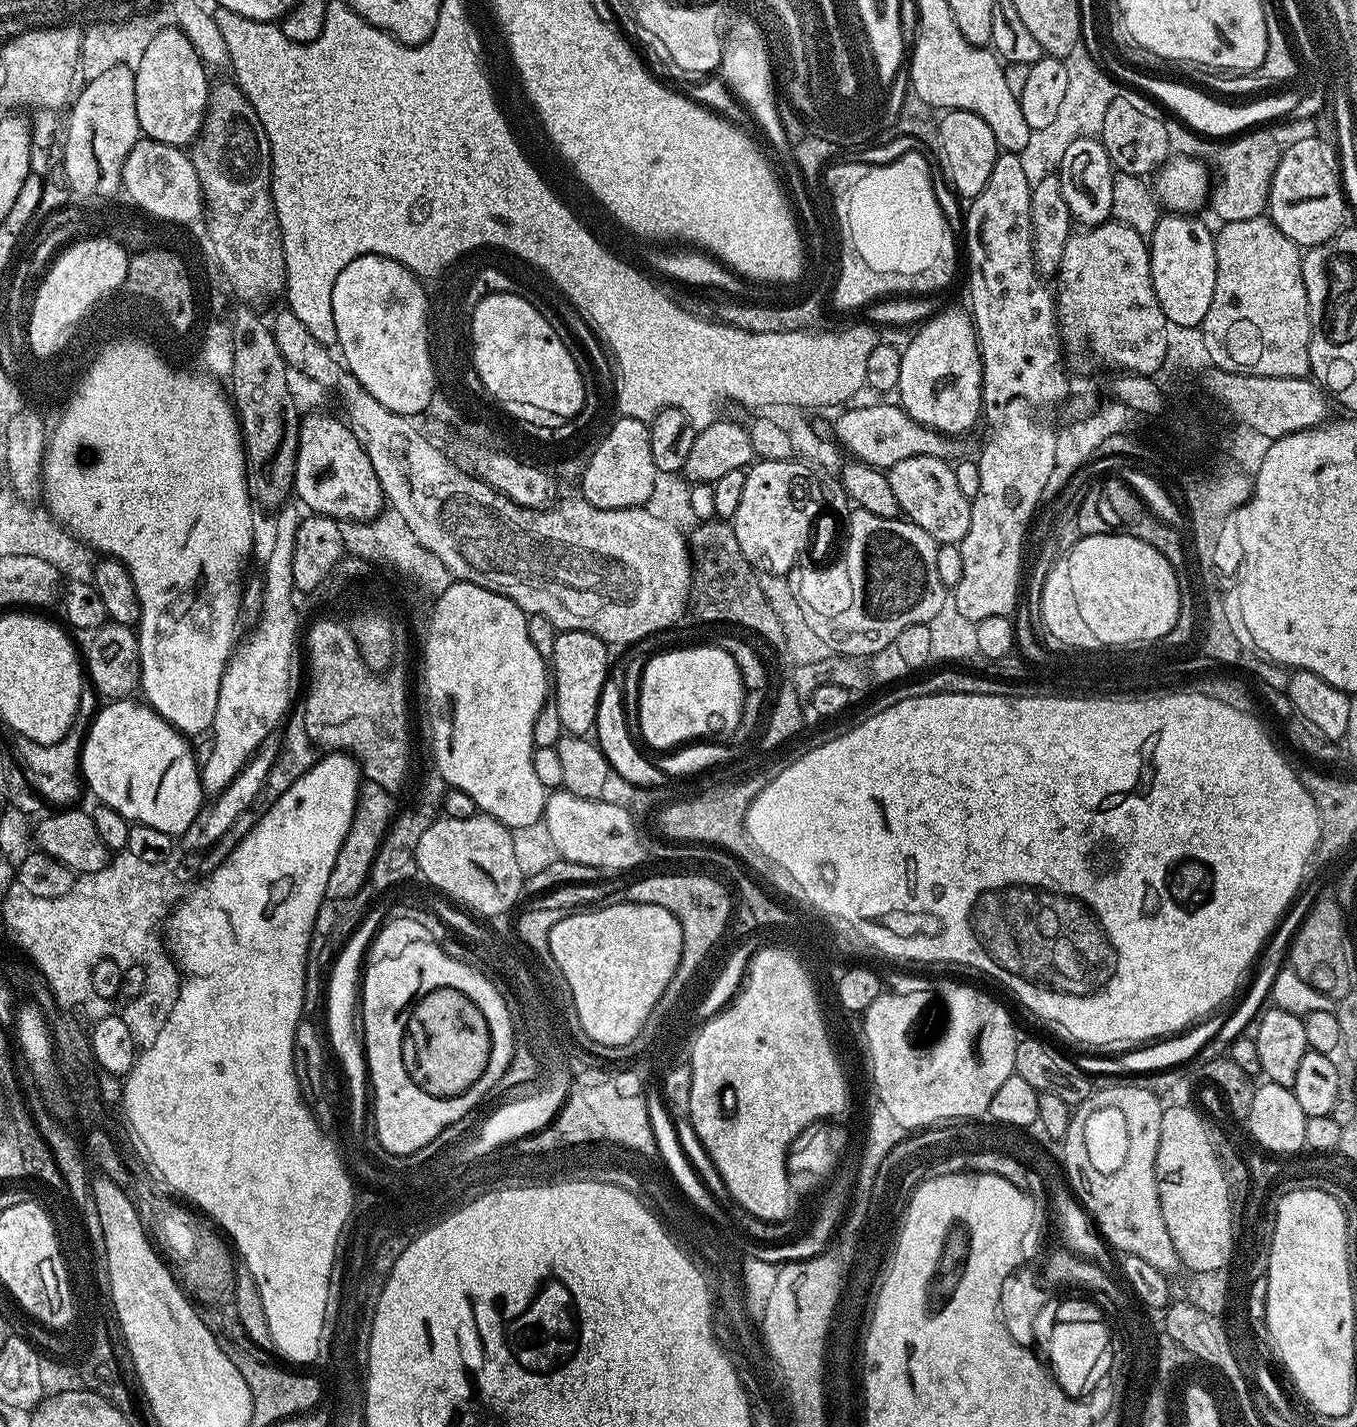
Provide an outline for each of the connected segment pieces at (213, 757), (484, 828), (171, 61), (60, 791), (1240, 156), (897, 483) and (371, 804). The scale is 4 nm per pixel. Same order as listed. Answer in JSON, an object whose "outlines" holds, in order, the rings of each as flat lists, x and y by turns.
{"outlines":[[[289,500,284,505,281,505,277,511,276,524,274,526,274,540,272,542,272,548,268,554,266,560,266,570,264,572,264,594,262,596,263,600,268,603,264,608,264,614,258,624,258,628,254,635,251,636,250,642,246,646,239,645,234,651,231,658,228,661,227,666,224,668,222,682,219,684,219,696,218,696,218,706,216,707,215,720,212,723,210,729,210,736,214,738,214,744,210,752,208,760,201,763,200,766,200,785,203,788,203,794,207,799,215,800,223,791,230,786,232,781,237,777,241,769,246,765,246,763,253,757,253,754,259,749,260,744,266,736,275,733,277,731,276,727,284,718,288,706,290,704,290,672,292,670,292,656,296,648,296,638,298,636,298,614,294,606,294,596,296,597,296,589,294,587,293,580,293,553,295,551,295,538,296,532,299,528,299,524,304,516,302,511,302,506,299,501]],[[483,814,439,819,429,823,426,834,418,841,416,867,419,875,424,875,437,888,437,893,473,913,500,916,510,911,516,899,522,896,525,881,518,858,514,858,510,829]],[[177,27,161,30,150,42,141,60,135,64,134,71,136,109,141,133,158,143,191,145,204,125,210,83,208,84,206,65,186,34]],[[85,686,80,695,80,705,76,711,74,722,70,730,62,739,53,744,39,744,28,740,24,736,13,735,12,752,16,764,24,772,37,795,43,797,52,806,72,806,82,792,82,769,80,766,80,753,84,747,84,737,88,731,88,725,92,723,93,716,98,711,98,696,91,687]],[[1260,126,1255,130,1245,131,1235,138,1229,139,1216,152,1216,172,1214,168,1214,183,1210,188,1210,208,1216,211,1217,221,1245,220,1255,216,1265,215,1268,206,1268,194,1271,190,1271,180,1274,178,1275,168,1279,164,1282,148,1278,145,1272,128]],[[915,456,898,462,886,472,890,490,894,490,894,498,898,498,901,513,913,524,922,526,926,534,934,537,937,545,959,544,966,530,970,530,972,502,962,494,954,467,948,462,939,456]],[[368,782,363,785,360,798,356,808,356,817,352,820,352,826,348,831,342,844,342,850,338,850,338,858,334,862,334,870,330,870,330,882,326,882,326,897,329,901,348,900,351,896,356,896,363,890,364,884,369,883,372,874,372,863,378,854,378,850,384,841,384,835,388,832,388,827,398,815,396,808,397,797,388,793,380,785]]]}

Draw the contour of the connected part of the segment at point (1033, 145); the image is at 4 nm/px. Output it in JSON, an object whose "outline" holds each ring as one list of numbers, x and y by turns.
{"outline":[[1084,42,1076,44,1074,50,1070,50,1070,54,1063,57,1063,62,1066,66,1066,75,1070,79,1066,82,1066,94,1062,97,1062,107,1058,109,1058,114,1055,116,1054,122,1050,122,1050,126,1033,128,1030,142,1026,142,1026,150,1020,152,1022,167,1026,178,1032,185,1042,182,1042,178,1053,175,1059,169,1066,148,1075,139,1080,139,1083,136,1099,137,1102,122,1106,122,1106,110,1110,110,1110,102,1114,102,1118,91,1118,85,1115,84,1117,81,1105,71,1100,60,1094,55,1093,49]]}

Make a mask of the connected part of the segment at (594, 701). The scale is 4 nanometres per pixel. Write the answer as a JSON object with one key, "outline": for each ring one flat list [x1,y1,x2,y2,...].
{"outline":[[561,631,557,635,554,654,550,657,550,672,554,677,554,711,562,718,565,733,588,736,595,729,600,695,610,677,608,652,609,645,587,631]]}

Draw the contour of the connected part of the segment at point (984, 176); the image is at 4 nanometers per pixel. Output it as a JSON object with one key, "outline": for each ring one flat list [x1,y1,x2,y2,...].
{"outline":[[945,111,936,125,934,150,935,163,943,170,957,196,971,202,978,194,982,194,982,186,990,182,990,170,994,170,998,145,994,138,994,130,990,130,990,126,986,126,986,122,978,118,978,114]]}

